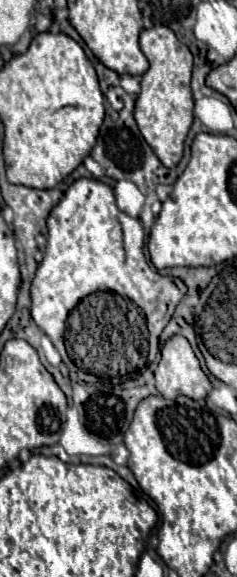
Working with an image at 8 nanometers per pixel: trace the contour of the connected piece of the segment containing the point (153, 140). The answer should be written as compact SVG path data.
M154 26L142 30L140 48L150 62L148 72L142 76L142 92L136 98L134 118L144 140L150 144L154 154L166 168L176 168L184 154L184 140L194 120L194 100L190 90L192 74L192 54L178 42L174 32L168 26Z

